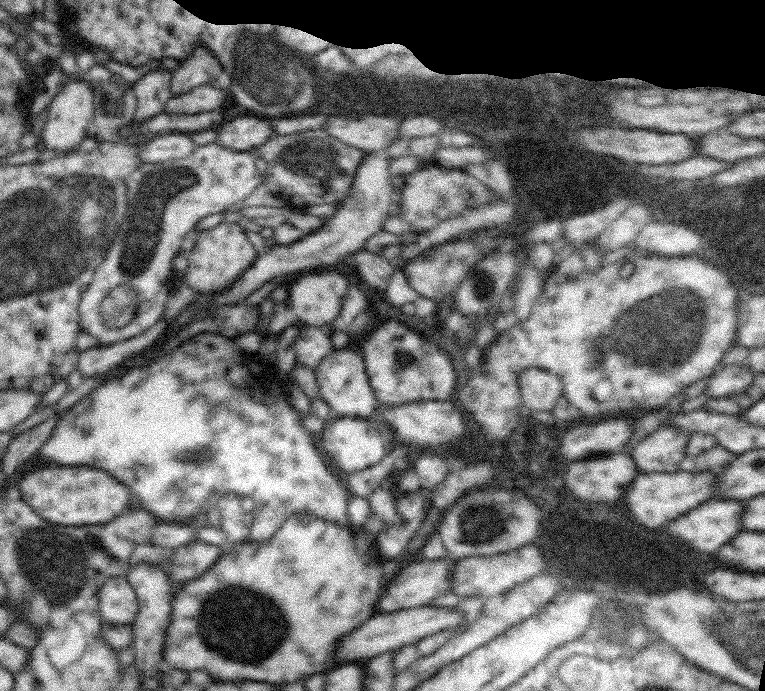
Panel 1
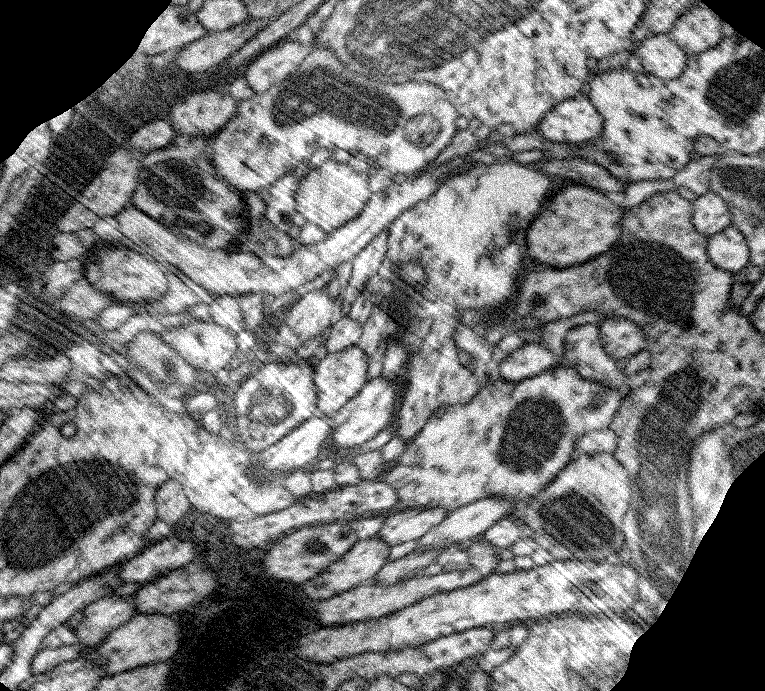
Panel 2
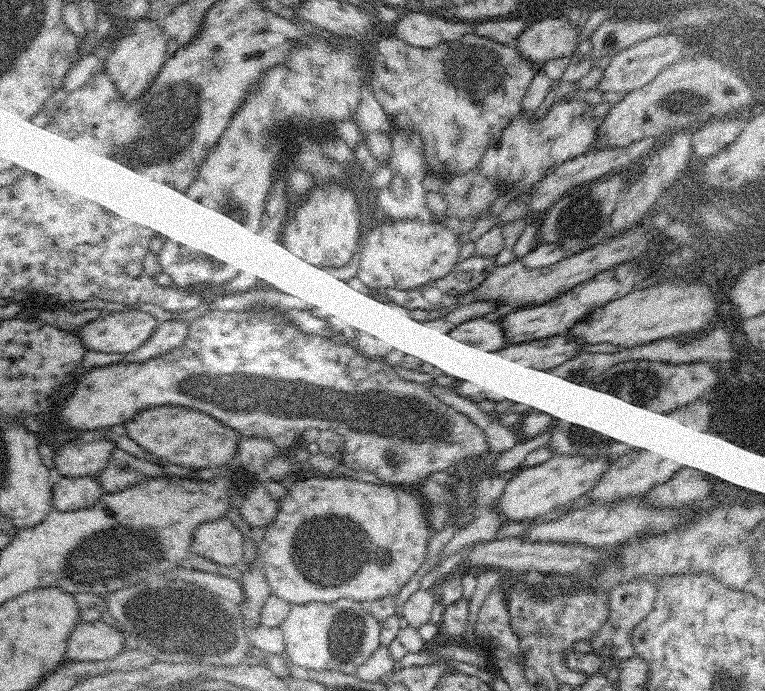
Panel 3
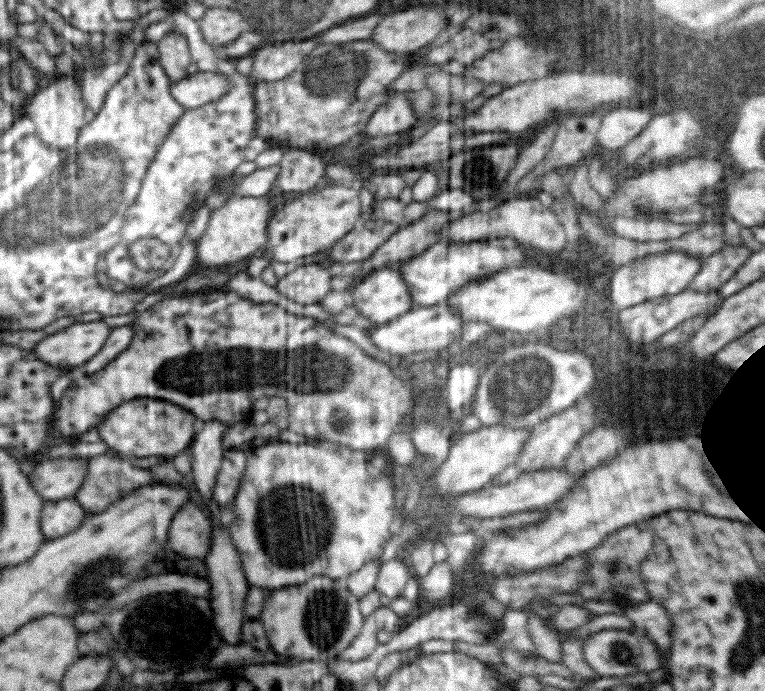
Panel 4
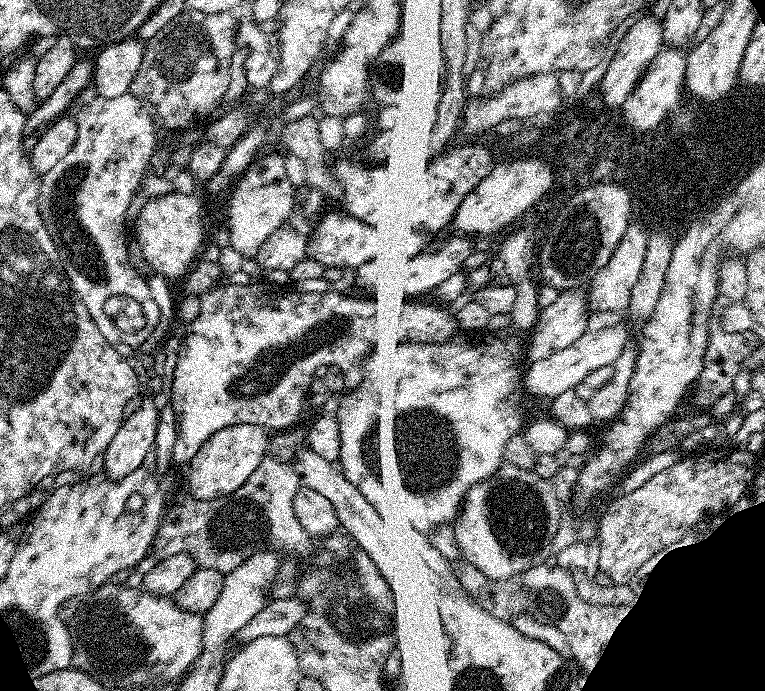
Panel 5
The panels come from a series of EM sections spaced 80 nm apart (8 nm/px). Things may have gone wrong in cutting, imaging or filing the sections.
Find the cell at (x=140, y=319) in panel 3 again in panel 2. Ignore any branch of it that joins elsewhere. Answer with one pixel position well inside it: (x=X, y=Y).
(x=576, y=121)

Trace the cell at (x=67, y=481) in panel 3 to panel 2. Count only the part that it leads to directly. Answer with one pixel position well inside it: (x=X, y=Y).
(x=728, y=250)

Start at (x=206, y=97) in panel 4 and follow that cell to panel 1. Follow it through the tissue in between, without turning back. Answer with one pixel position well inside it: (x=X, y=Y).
(x=177, y=146)

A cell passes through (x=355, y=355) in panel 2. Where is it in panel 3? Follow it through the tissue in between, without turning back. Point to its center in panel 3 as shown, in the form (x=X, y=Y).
(x=474, y=338)

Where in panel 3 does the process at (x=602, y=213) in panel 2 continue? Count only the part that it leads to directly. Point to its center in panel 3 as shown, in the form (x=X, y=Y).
(x=189, y=439)

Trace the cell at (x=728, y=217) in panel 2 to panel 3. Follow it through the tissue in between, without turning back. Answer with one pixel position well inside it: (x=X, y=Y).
(x=83, y=458)

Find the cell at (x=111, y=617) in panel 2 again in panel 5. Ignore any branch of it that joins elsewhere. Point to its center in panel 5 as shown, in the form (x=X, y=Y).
(x=685, y=16)

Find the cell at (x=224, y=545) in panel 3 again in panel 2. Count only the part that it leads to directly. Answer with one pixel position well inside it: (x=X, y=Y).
(x=623, y=338)

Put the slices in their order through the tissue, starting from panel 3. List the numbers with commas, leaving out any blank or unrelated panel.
3, 4, 5, 1, 2

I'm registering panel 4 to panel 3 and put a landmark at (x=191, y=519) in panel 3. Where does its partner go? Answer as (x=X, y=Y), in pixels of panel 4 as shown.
(x=167, y=517)

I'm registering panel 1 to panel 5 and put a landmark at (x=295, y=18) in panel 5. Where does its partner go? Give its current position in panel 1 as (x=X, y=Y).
(x=433, y=188)

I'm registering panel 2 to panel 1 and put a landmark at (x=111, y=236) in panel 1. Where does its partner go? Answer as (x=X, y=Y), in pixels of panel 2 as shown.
(x=378, y=78)

